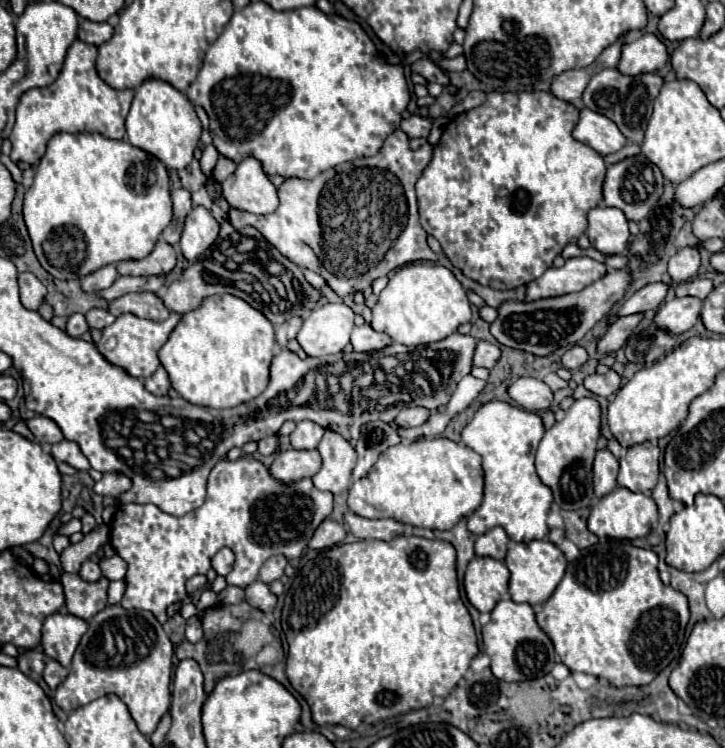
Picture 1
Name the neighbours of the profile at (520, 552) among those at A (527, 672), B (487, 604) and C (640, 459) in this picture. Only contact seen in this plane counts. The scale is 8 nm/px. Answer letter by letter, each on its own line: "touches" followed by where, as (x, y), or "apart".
A: touches (521, 602)
B: touches (509, 576)
C: apart

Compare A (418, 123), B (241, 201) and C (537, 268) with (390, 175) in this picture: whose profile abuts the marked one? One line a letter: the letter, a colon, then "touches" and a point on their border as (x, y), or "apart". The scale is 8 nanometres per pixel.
A: touches (405, 133)
B: touches (256, 213)
C: touches (416, 195)

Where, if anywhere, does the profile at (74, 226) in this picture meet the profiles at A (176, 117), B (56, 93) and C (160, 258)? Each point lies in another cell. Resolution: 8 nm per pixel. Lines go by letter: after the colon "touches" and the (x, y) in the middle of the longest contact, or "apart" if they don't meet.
A: touches (148, 153)
B: touches (76, 133)
C: touches (142, 257)

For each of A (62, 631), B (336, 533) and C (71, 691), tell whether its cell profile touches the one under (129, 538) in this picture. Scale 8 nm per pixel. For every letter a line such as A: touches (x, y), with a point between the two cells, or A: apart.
A: apart
B: touches (314, 531)
C: touches (143, 609)

